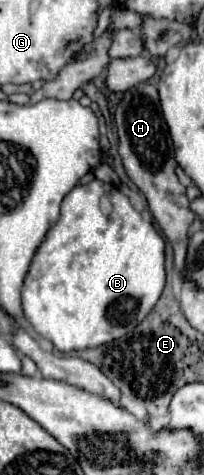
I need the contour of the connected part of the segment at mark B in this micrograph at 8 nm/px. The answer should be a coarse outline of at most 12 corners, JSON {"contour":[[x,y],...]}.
{"contour":[[72,188],[22,288],[60,352],[158,302],[164,240],[116,188]]}

